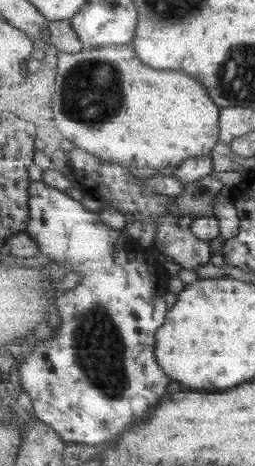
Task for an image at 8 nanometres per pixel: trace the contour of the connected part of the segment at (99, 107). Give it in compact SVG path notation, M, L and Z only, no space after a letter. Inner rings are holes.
M44 25L39 35L45 46L51 46L52 52L56 52L58 60L52 95L55 125L62 136L75 143L76 147L83 147L105 162L157 171L168 166L176 169L185 160L206 156L216 148L220 140L221 107L212 101L196 78L182 71L150 68L136 55L133 43L68 54L59 52L51 43L48 26Z

